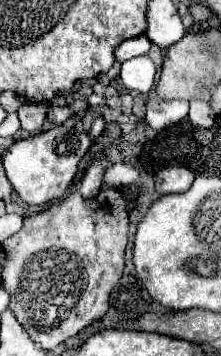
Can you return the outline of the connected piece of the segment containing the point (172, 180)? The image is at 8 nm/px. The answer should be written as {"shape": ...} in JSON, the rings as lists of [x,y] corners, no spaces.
{"shape":[[[167,166],[155,174],[155,188],[163,196],[171,192],[187,192],[193,180],[195,180],[195,174],[189,168]]]}

